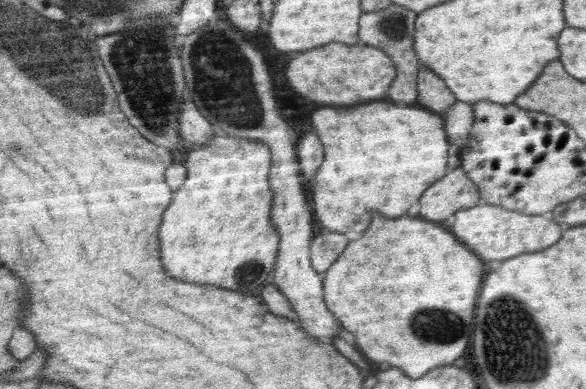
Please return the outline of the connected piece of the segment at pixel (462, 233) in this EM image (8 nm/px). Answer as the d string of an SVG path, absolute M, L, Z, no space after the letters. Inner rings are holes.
M478 203L474 207L461 210L454 214L455 222L452 225L454 233L464 245L480 255L484 261L492 259L510 259L524 253L542 251L554 245L563 234L561 225L552 220L549 214L526 215L516 210L510 211L499 205Z

